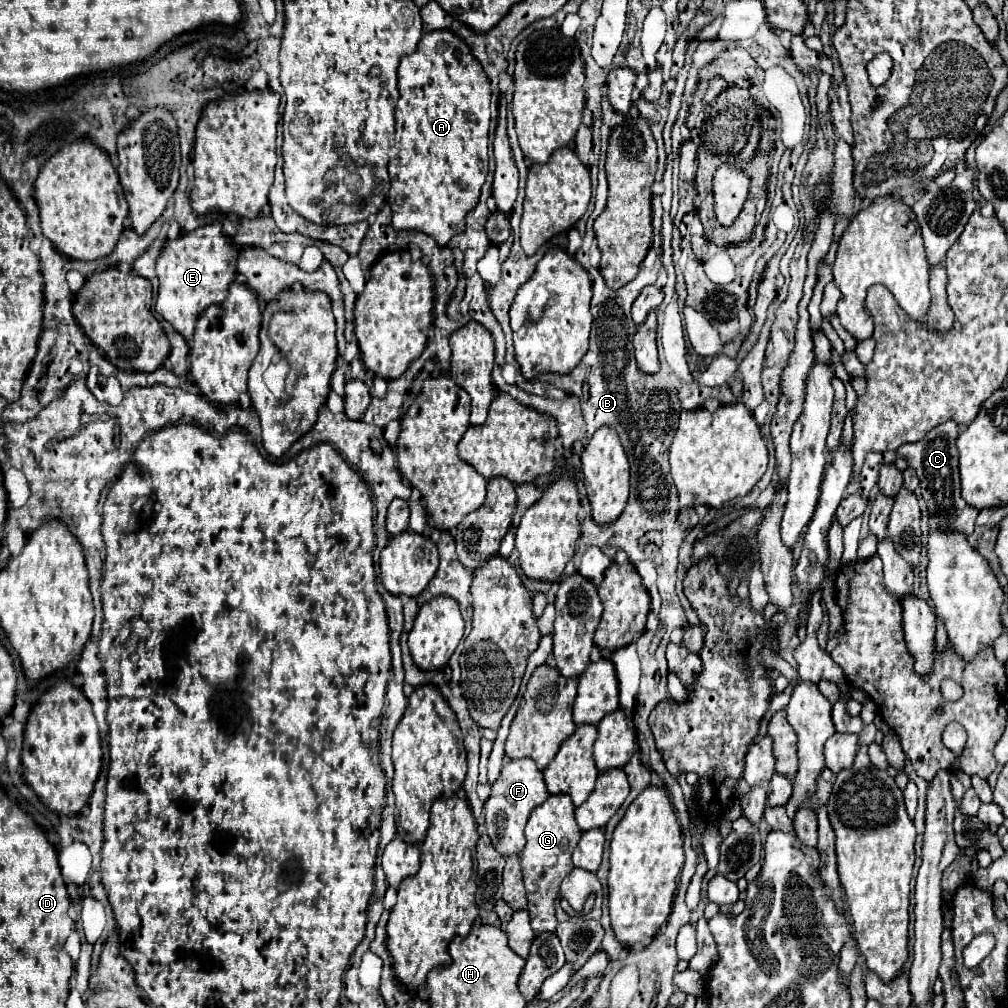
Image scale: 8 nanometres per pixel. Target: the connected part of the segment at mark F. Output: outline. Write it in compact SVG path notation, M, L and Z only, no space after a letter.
M514 759L508 765L502 767L500 779L492 783L492 793L488 801L484 803L484 813L486 813L486 829L488 837L492 839L494 847L502 855L512 855L520 853L524 849L524 827L528 821L528 815L534 807L542 805L548 799L548 789L542 777L542 771L538 771L534 759Z

